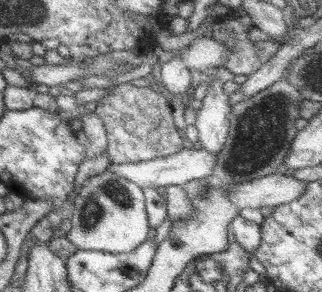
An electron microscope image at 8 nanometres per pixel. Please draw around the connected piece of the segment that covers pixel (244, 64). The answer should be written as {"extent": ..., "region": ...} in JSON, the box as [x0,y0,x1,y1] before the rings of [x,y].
{"extent":[212,17,279,75],"region":[[[223,17],[214,24],[212,39],[228,46],[230,55],[221,67],[236,75],[247,75],[258,71],[260,67],[278,52],[279,43],[262,41],[254,43],[248,39],[253,25],[242,25],[238,19]]]}

